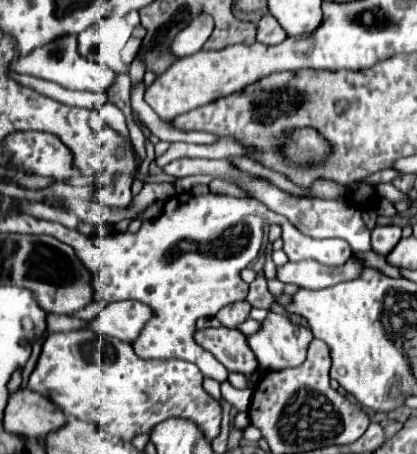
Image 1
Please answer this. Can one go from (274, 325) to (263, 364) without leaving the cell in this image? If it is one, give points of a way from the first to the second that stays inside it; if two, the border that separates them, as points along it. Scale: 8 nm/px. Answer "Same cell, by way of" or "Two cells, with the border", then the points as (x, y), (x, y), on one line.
Same cell, by way of (263, 343)

